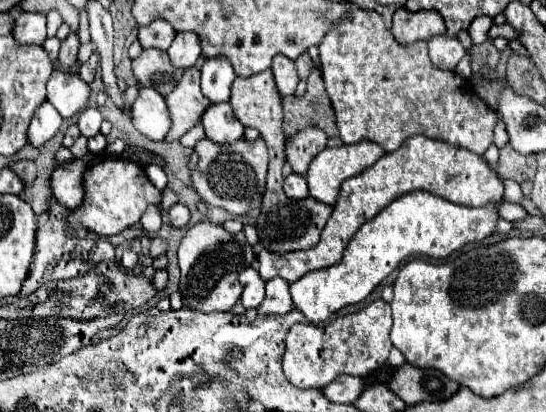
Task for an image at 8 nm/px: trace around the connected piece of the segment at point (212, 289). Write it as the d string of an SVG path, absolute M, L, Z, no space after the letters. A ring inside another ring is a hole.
M201 221L187 231L179 245L179 267L181 267L181 283L179 291L183 295L183 303L191 309L213 313L213 311L229 311L241 299L241 283L239 273L255 261L255 251L247 243L245 233L229 233L223 225Z

